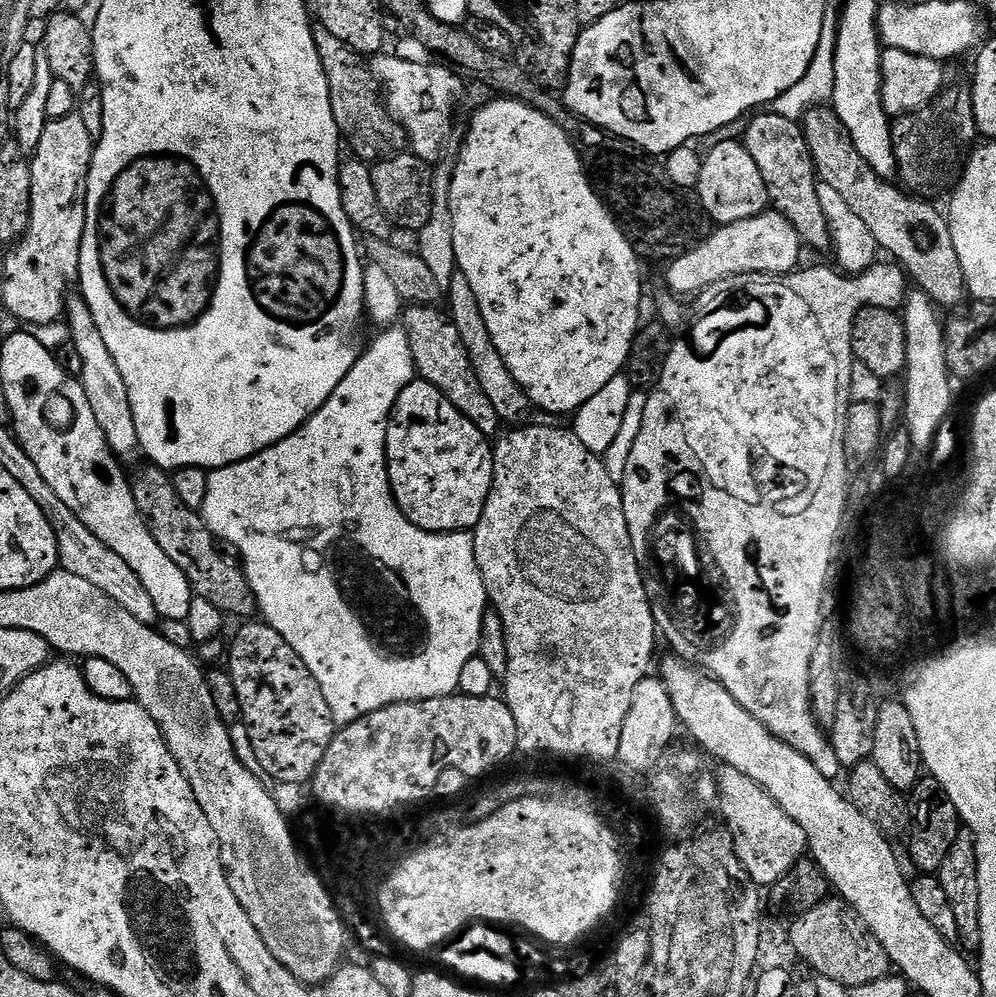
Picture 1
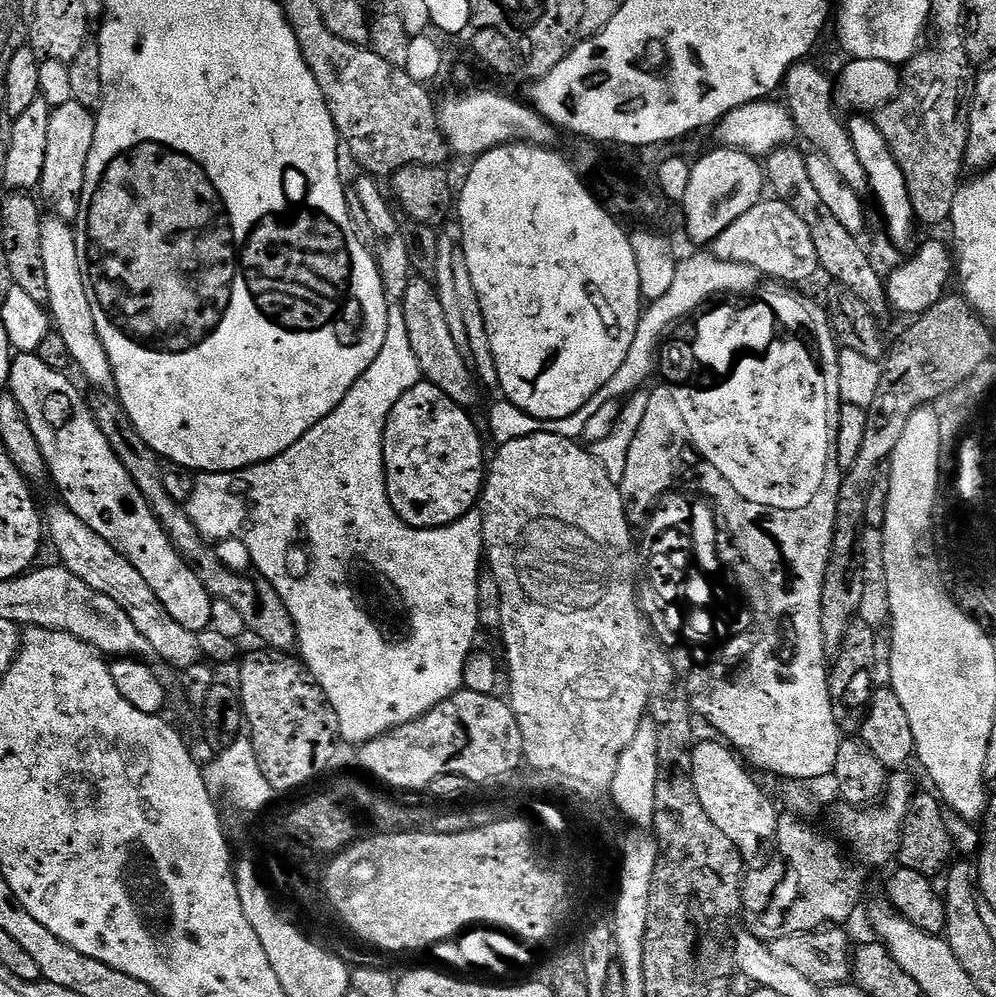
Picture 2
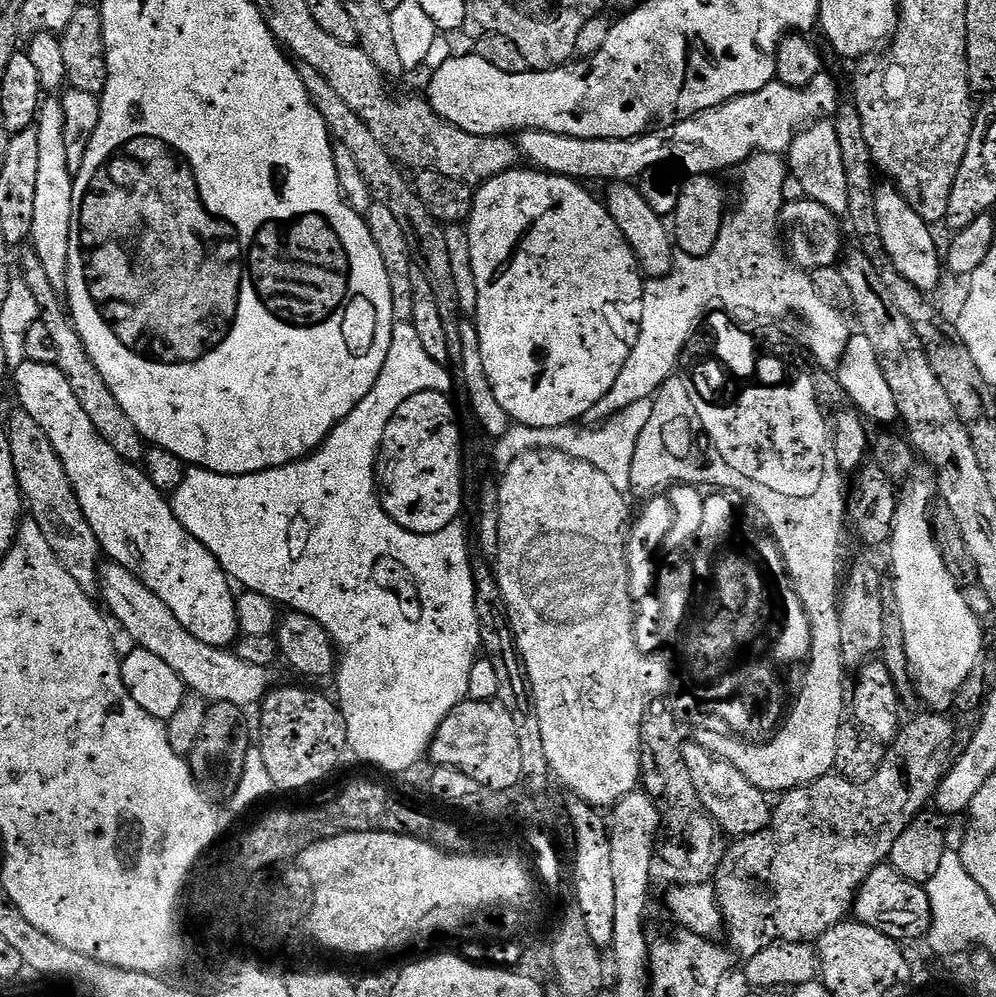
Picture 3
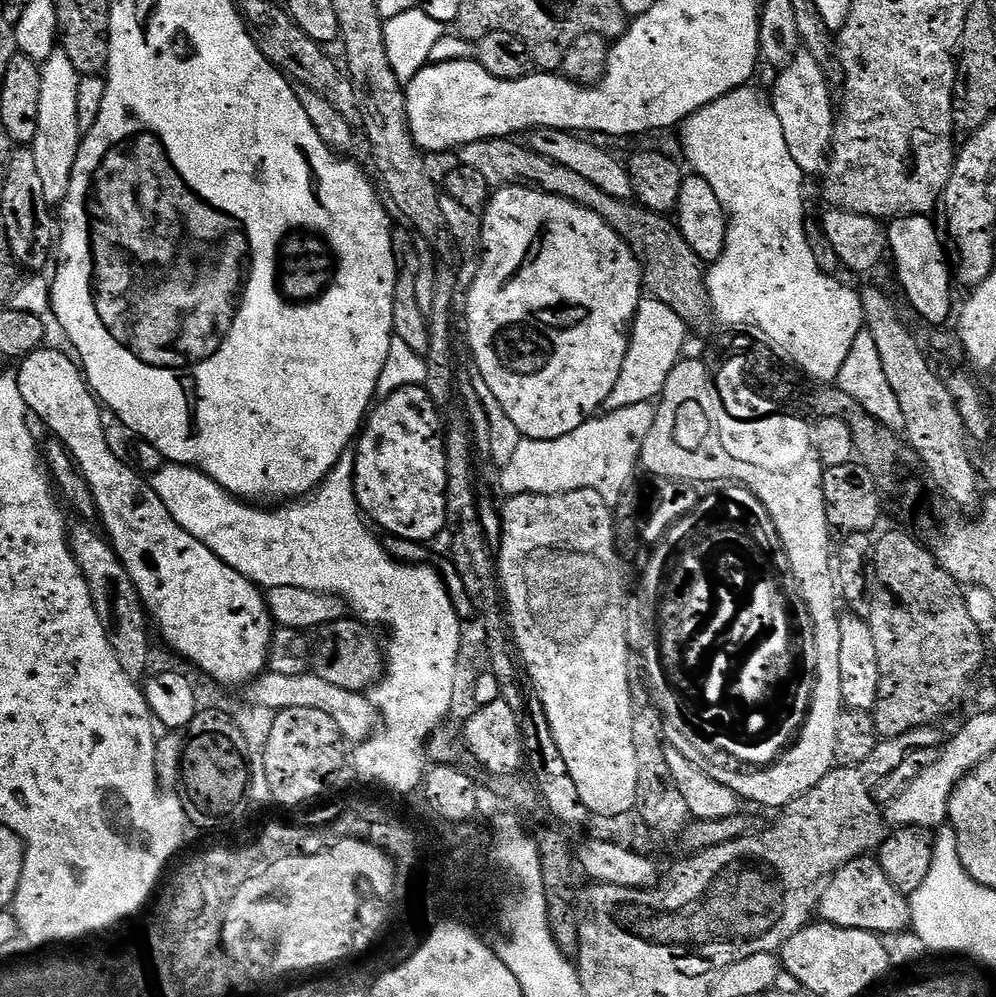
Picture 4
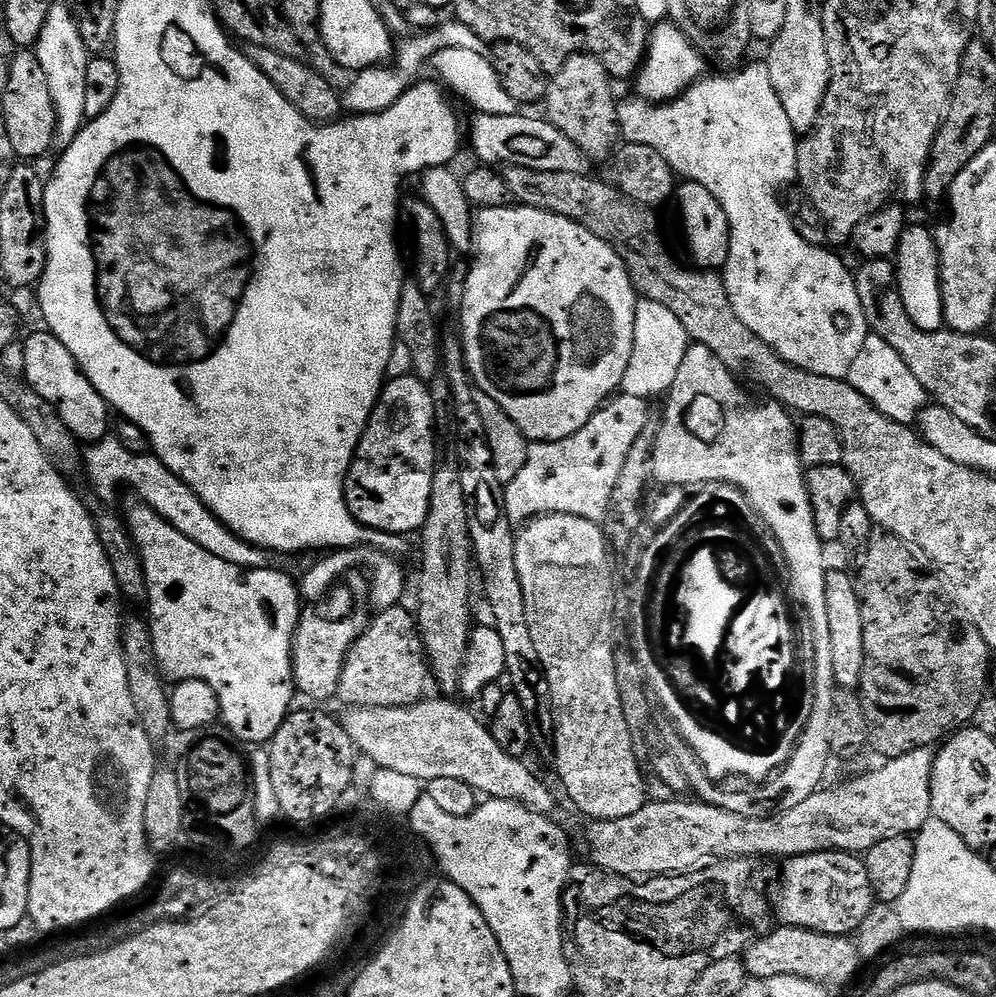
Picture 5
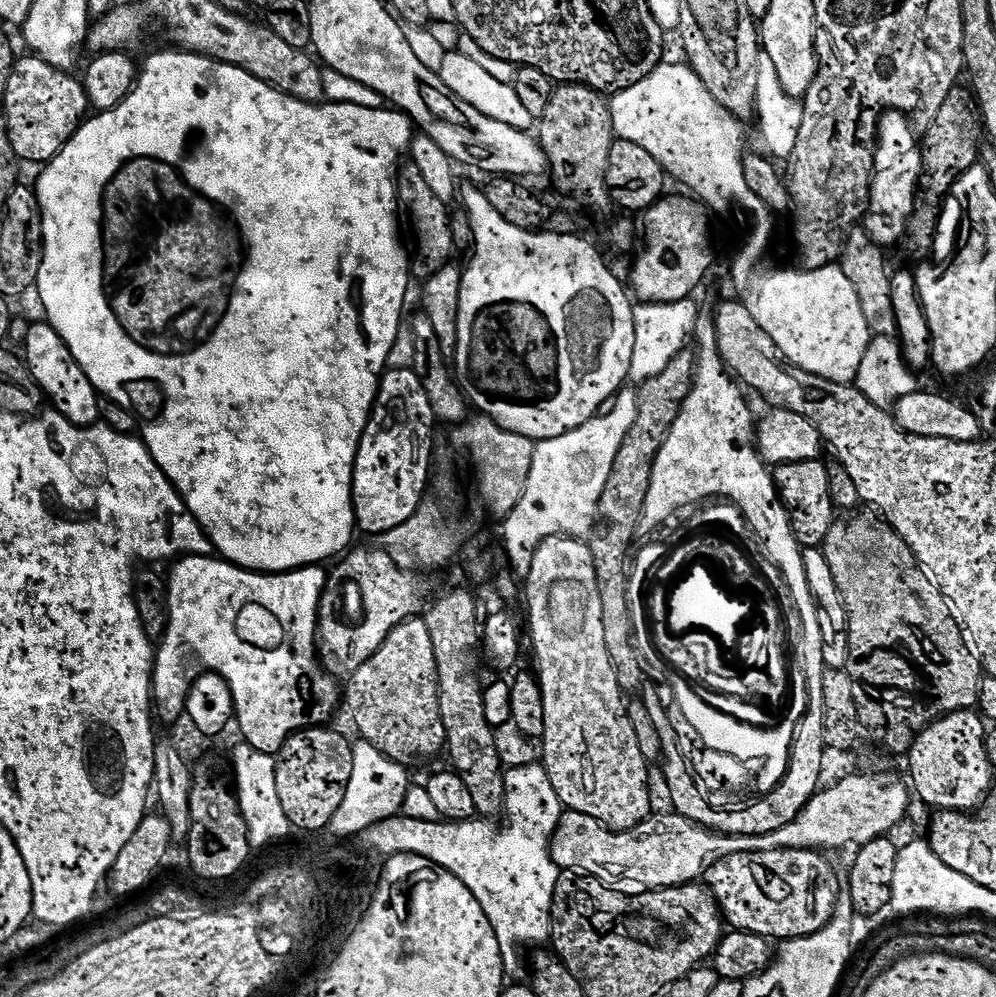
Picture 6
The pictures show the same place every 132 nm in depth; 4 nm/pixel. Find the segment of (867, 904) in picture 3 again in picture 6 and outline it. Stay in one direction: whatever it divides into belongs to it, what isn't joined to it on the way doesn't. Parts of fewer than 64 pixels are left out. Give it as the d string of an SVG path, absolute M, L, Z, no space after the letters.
M810 848L790 850L762 850L730 854L708 867L706 887L716 899L716 904L727 923L737 932L753 932L766 936L773 942L797 940L818 934L832 920L836 903L842 891L842 880L836 877L827 855Z

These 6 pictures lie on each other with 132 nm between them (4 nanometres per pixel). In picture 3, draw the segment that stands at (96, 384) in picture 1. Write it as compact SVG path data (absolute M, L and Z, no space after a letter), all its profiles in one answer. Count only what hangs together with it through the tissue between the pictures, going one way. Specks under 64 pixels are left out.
M48 98L41 103L34 127L38 134L38 190L34 190L34 226L30 248L42 262L50 283L60 290L65 287L68 270L74 174L66 162L66 122L62 118L59 99Z

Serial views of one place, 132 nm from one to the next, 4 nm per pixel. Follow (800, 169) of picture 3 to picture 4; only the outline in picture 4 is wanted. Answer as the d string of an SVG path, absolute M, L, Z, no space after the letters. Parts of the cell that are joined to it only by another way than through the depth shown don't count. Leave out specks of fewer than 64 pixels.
M803 50L797 52L779 72L780 77L772 88L770 103L778 114L778 122L782 122L782 134L786 134L786 147L790 150L790 158L798 162L805 177L819 177L828 166L832 147L833 89L828 86L826 74L822 74L822 66L818 66L818 62L814 62L814 58L810 58L810 54Z

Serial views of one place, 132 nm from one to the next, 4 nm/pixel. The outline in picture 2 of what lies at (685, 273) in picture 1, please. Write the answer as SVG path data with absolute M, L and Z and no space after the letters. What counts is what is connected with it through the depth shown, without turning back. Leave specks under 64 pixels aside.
M775 198L761 199L760 203L746 210L738 222L731 224L712 243L710 252L719 260L745 264L758 270L761 277L788 286L800 286L803 280L810 279L820 268L814 242L810 239L810 230L806 230L806 222L802 222L802 218L798 218L790 206Z

